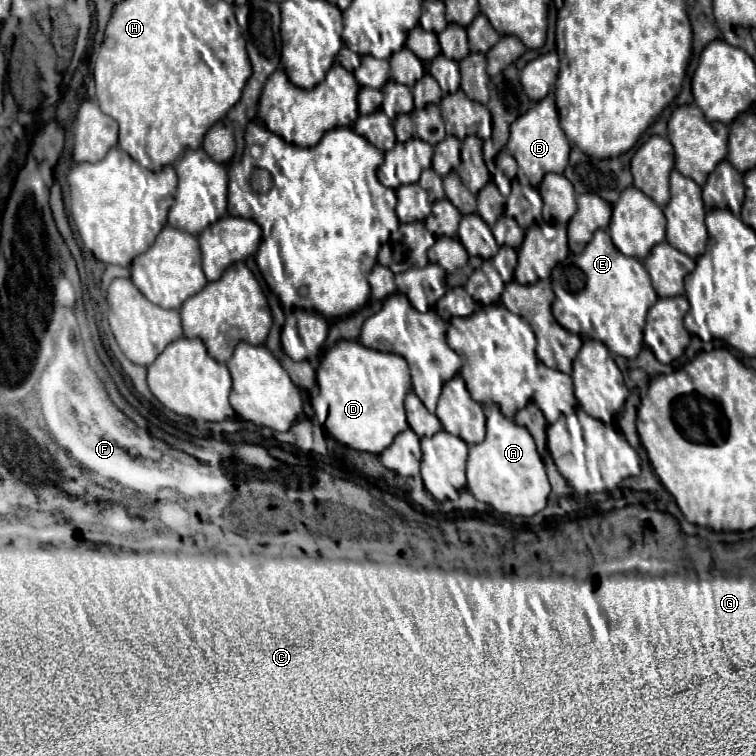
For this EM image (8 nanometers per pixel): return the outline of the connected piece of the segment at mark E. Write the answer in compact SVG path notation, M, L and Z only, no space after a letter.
M598 230L594 238L590 240L590 244L584 248L584 252L568 254L568 258L552 270L552 288L556 294L556 300L552 304L552 314L562 328L578 336L588 336L588 338L604 342L612 354L618 354L624 358L638 356L642 348L642 330L644 330L646 314L650 306L658 300L658 296L650 284L650 276L644 264L638 258L624 256L612 244L606 230Z

